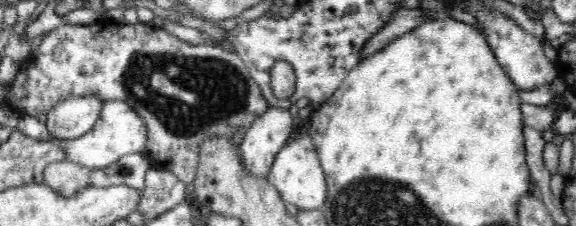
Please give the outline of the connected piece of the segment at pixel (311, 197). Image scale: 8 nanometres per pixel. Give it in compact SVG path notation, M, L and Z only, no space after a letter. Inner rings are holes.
M308 133L295 137L276 154L268 179L281 193L285 203L291 203L300 210L321 210L327 196L324 170L318 157L313 139Z

